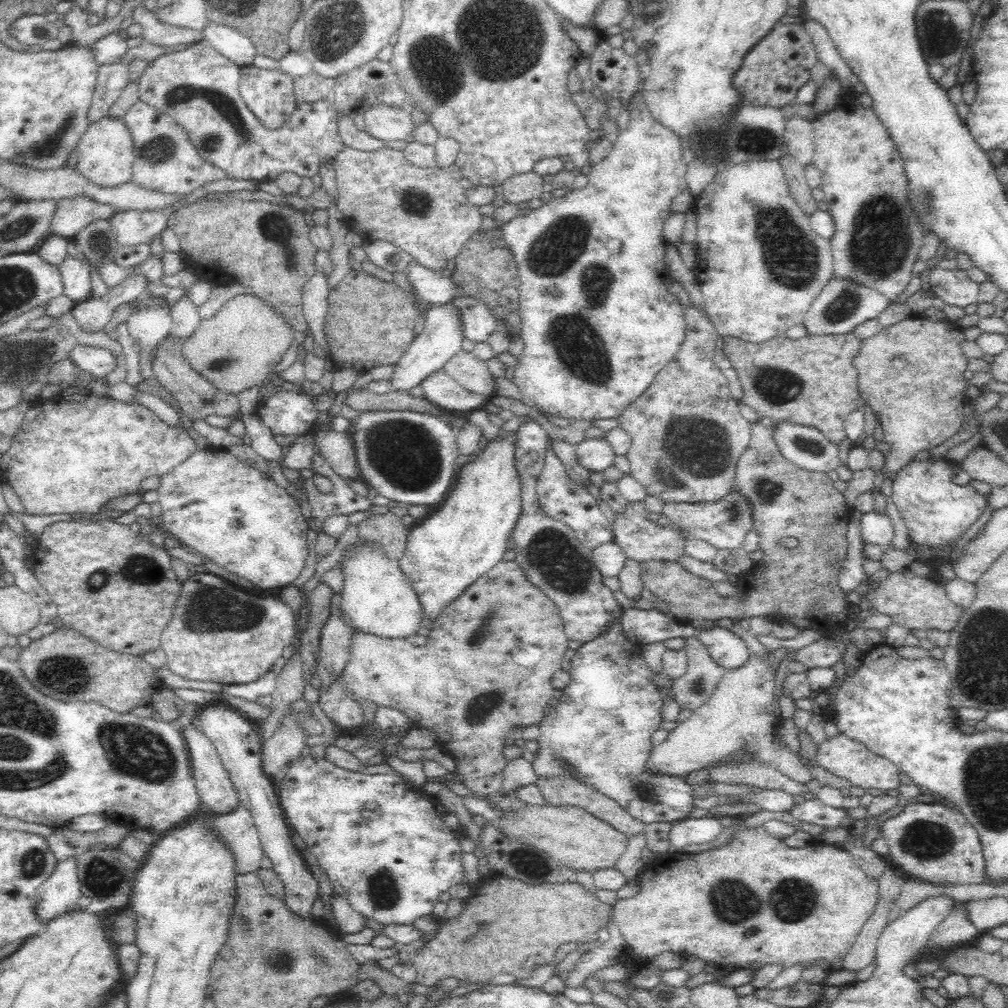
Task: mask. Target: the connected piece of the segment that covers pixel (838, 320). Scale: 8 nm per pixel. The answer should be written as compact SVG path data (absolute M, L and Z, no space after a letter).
M831 277L829 283L812 301L802 325L806 330L806 335L818 336L852 333L855 326L866 322L866 320L876 319L878 314L891 303L884 295L872 290L872 288L852 283L848 279Z

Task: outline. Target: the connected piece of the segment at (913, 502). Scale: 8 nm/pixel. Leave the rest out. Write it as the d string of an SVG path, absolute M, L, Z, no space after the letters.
M920 460L906 464L897 474L892 486L892 502L896 505L898 512L904 520L908 529L910 544L930 547L938 554L944 547L953 547L956 541L972 526L987 508L987 496L979 494L970 484L958 486L952 482L952 476L959 474L961 466L959 463L938 460Z

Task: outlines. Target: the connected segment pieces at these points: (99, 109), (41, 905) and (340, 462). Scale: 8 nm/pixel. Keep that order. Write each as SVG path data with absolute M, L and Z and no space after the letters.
M129 48L122 60L114 64L103 64L98 67L98 77L91 107L87 114L90 123L108 116L108 110L134 78L130 63L135 58L135 49Z
M72 856L57 860L54 872L37 888L37 896L36 913L44 923L77 906L81 888Z
M319 427L314 430L312 435L315 438L316 451L326 459L326 462L344 481L347 478L361 479L356 461L356 449L354 449L354 439L352 430L346 433L336 433L330 428L327 431Z

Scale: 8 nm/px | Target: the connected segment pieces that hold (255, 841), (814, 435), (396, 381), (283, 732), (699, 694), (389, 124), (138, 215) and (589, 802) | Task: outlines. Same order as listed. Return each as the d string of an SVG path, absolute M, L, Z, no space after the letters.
M241 802L228 814L217 814L211 818L221 839L235 856L236 872L252 872L260 869L260 860L265 856L258 829L252 813Z
M788 421L774 424L773 440L785 460L803 470L824 474L839 468L839 446L831 444L820 430Z
M453 302L431 306L425 316L423 331L415 337L396 363L396 369L390 379L392 390L408 391L409 388L418 386L426 376L430 376L433 372L442 369L460 349L464 349L462 342L465 339L461 312Z
M285 715L275 735L263 743L262 772L274 782L276 775L284 766L298 759L300 751L306 745L302 728L292 717Z
M686 637L685 643L688 670L680 678L673 679L672 687L676 695L675 700L679 703L681 709L695 711L712 698L711 694L724 676L726 668L716 663L712 656L710 656L708 649L700 643L698 638Z
M379 104L366 110L363 115L363 130L378 140L406 140L413 134L415 126L407 109Z
M174 205L155 211L118 211L109 219L110 225L120 245L148 244L167 228L168 216L176 209Z
M538 777L535 780L535 785L539 788L539 791L550 805L570 805L583 808L586 812L592 813L596 818L607 822L610 826L616 828L618 832L623 832L628 837L644 831L645 823L632 816L629 812L626 812L618 802L608 798L608 796L593 789L591 786L576 781L576 779L570 777L552 777L551 779L550 777L547 779L544 779L544 777Z

